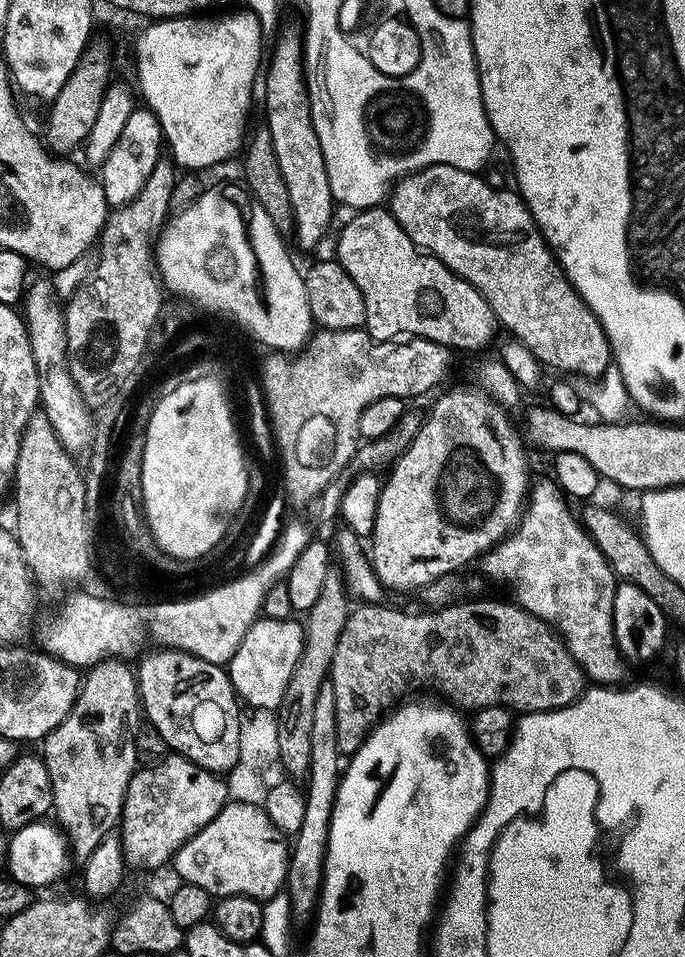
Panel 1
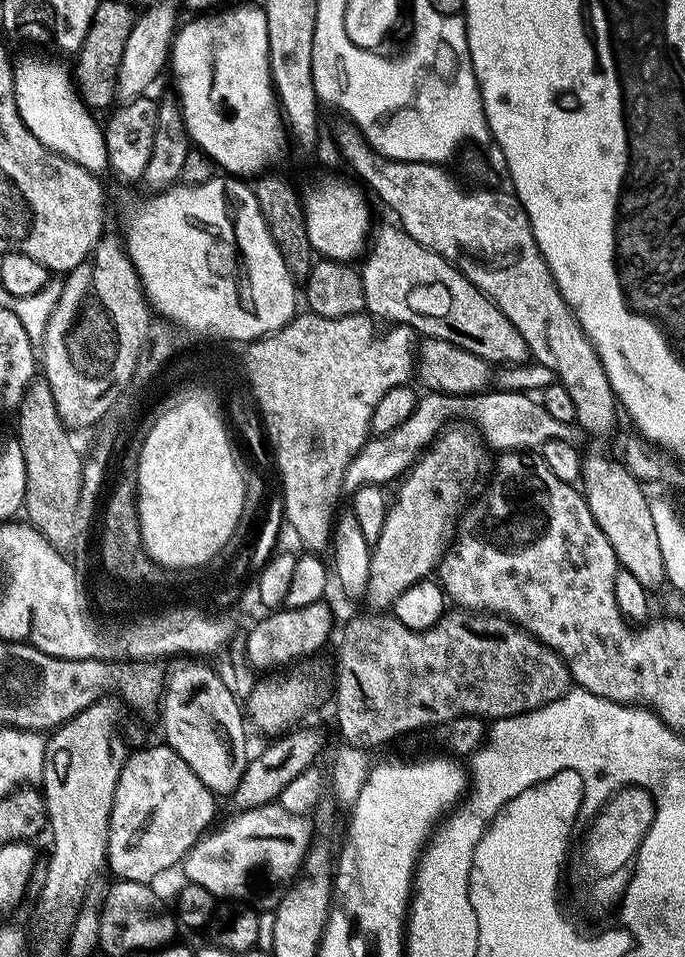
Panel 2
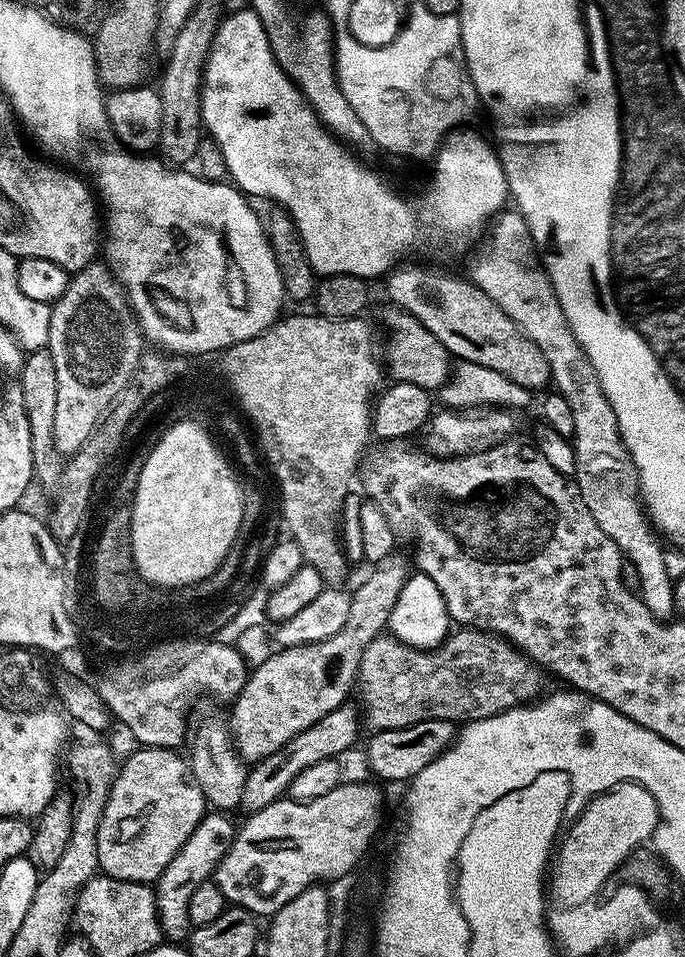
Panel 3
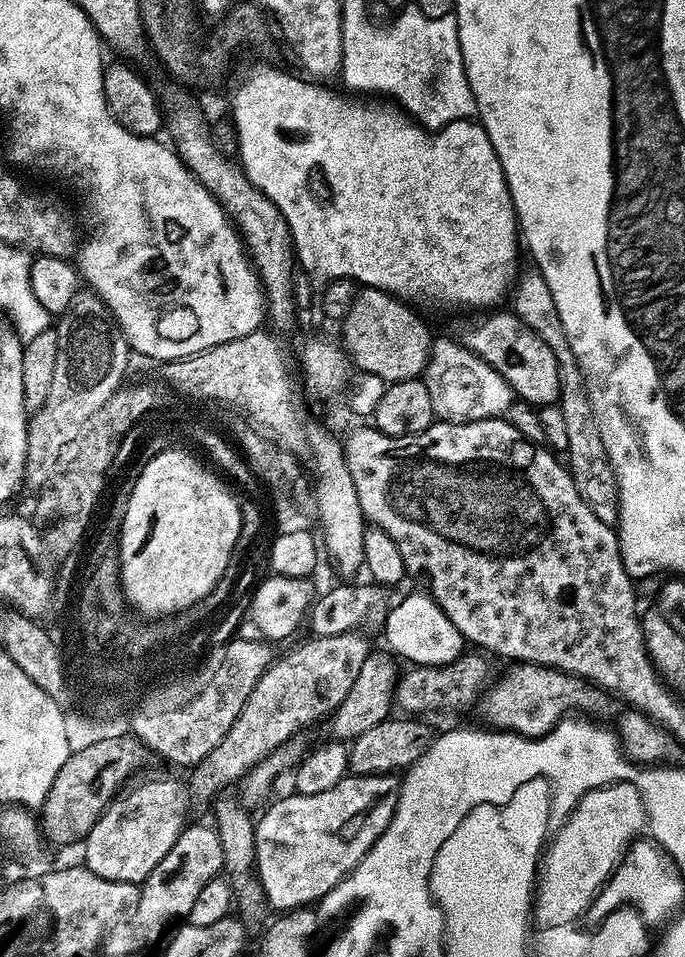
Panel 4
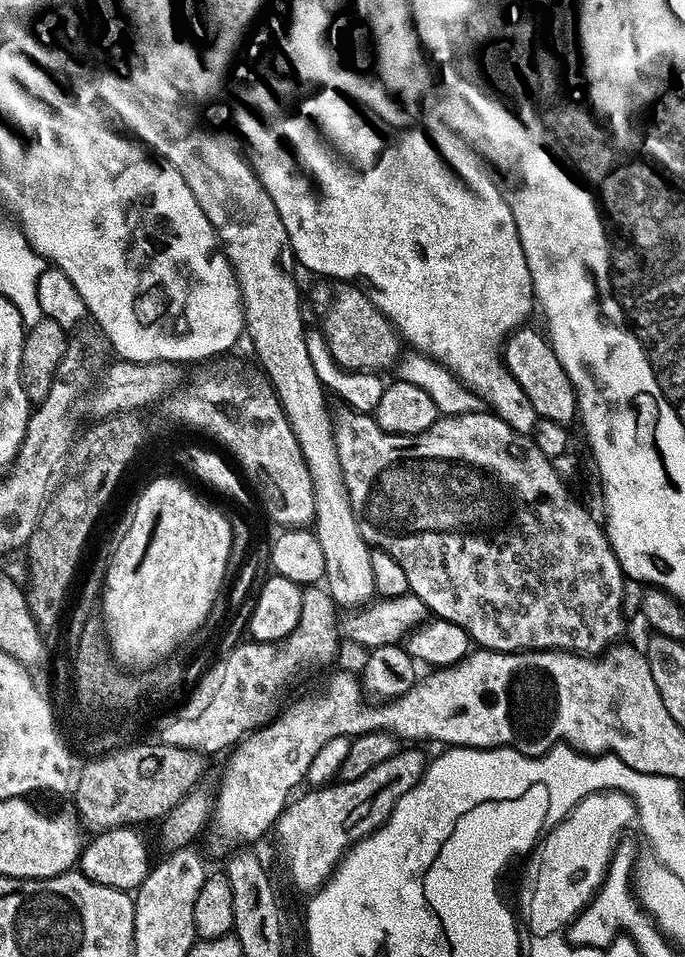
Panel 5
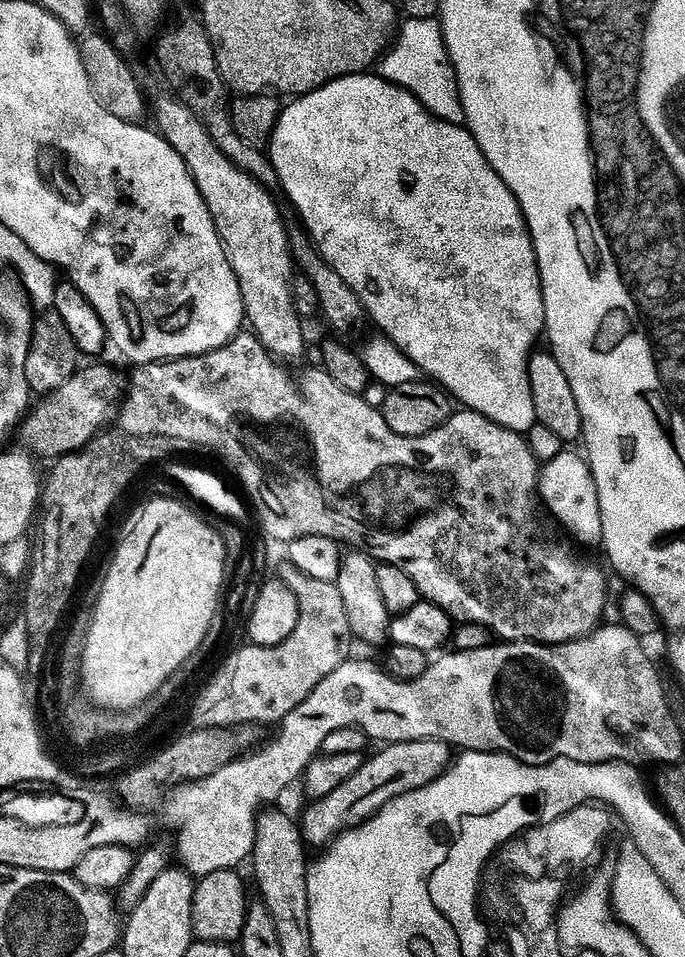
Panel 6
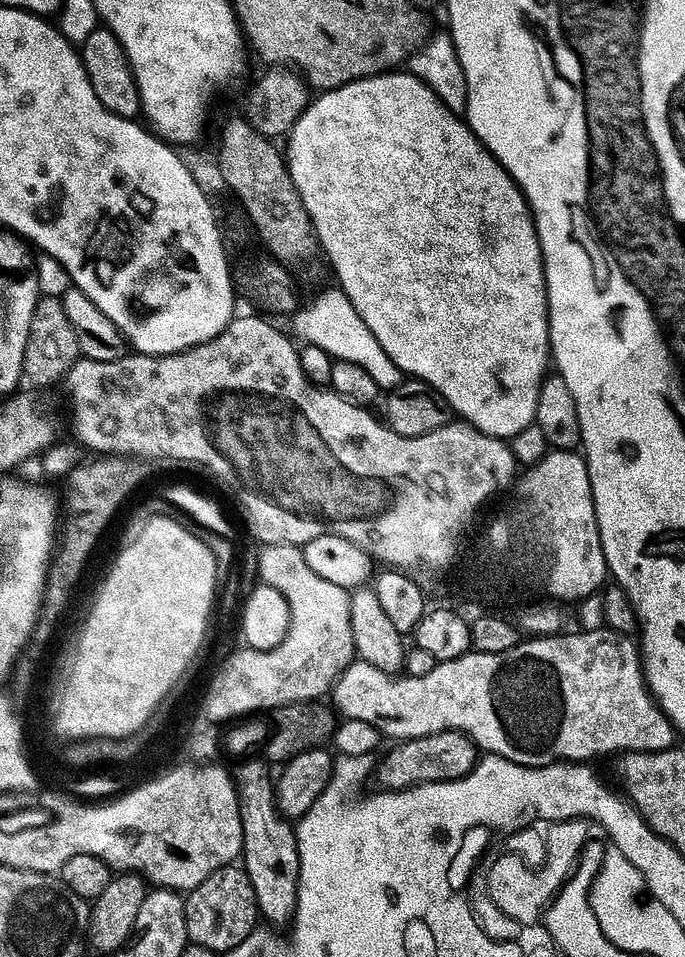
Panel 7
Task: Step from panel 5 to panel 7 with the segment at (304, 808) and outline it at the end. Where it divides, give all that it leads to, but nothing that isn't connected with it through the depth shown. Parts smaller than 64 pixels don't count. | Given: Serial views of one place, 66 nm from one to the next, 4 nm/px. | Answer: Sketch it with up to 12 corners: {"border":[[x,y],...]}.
{"border":[[464,732],[395,747],[376,772],[384,790],[449,784],[476,769]]}

